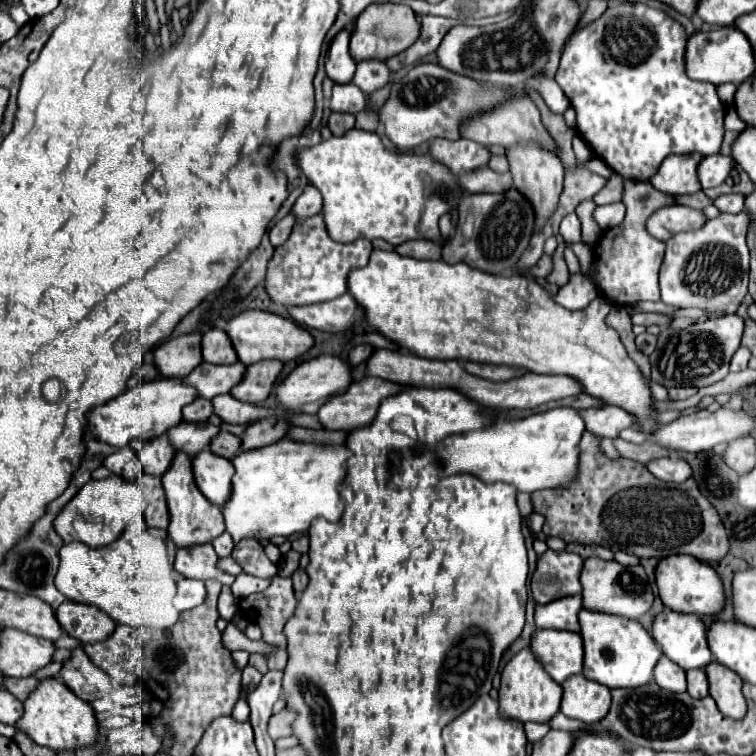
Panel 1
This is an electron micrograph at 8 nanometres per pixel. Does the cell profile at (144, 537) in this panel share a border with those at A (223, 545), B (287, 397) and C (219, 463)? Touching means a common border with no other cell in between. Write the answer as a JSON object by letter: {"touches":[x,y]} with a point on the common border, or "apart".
{"A":"apart","B":"apart","C":"apart"}

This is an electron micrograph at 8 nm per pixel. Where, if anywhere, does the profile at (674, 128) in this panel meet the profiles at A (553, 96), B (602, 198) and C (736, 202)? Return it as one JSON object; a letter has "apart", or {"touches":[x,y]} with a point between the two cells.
{"A":{"touches":[563,91]},"B":{"touches":[618,174]},"C":"apart"}

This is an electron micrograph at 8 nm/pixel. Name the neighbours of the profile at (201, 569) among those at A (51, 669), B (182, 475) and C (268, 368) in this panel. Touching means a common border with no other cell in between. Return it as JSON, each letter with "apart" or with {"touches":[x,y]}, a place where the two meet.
{"A":"apart","B":{"touches":[196,545]},"C":"apart"}

